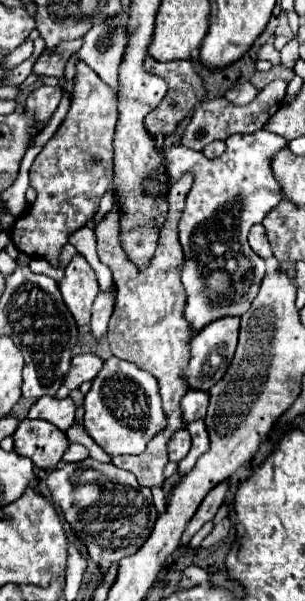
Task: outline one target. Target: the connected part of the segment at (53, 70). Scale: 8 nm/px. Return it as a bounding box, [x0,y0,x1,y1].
[33,39,83,79]

